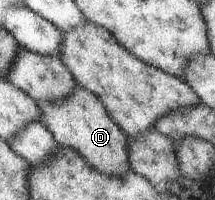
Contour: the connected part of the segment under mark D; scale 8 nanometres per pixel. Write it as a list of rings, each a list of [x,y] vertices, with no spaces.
[[[77,84],[66,97],[43,99],[37,104],[41,111],[40,122],[51,131],[59,146],[75,148],[95,168],[108,175],[124,175],[132,168],[128,157],[127,134],[94,92]]]

